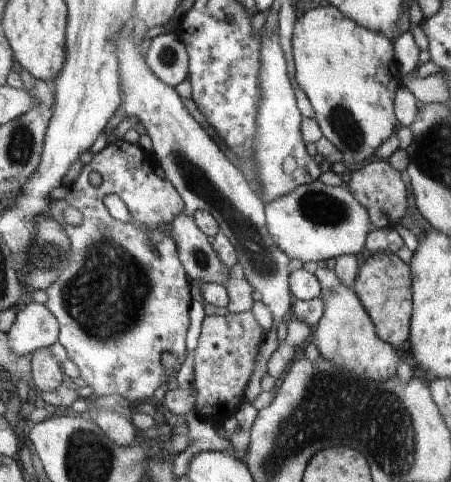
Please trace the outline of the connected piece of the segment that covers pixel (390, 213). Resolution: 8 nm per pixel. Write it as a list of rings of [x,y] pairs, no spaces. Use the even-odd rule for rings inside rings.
[[[376,159],[368,161],[363,169],[352,169],[345,186],[369,211],[369,218],[373,223],[373,229],[392,227],[399,223],[399,219],[407,211],[407,187],[403,185],[403,179],[399,171],[395,171],[388,161]]]

